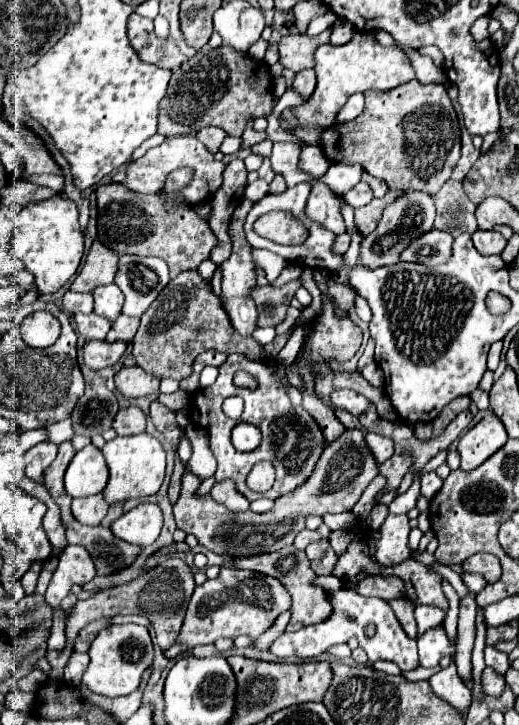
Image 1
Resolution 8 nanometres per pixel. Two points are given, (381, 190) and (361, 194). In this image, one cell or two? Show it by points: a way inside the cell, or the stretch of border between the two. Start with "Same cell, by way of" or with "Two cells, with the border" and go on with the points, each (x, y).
Two cells, with the border (362, 181), (365, 181), (367, 182), (367, 184), (369, 184), (369, 186), (373, 190), (374, 197)

